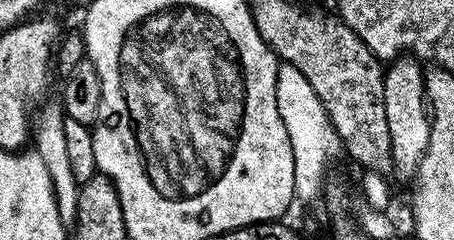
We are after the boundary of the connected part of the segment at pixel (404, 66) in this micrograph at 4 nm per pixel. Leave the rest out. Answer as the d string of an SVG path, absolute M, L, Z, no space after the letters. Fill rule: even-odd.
M397 59L384 70L386 87L386 124L390 127L390 170L400 181L415 182L416 172L430 143L430 109L426 104L424 74L421 62Z

